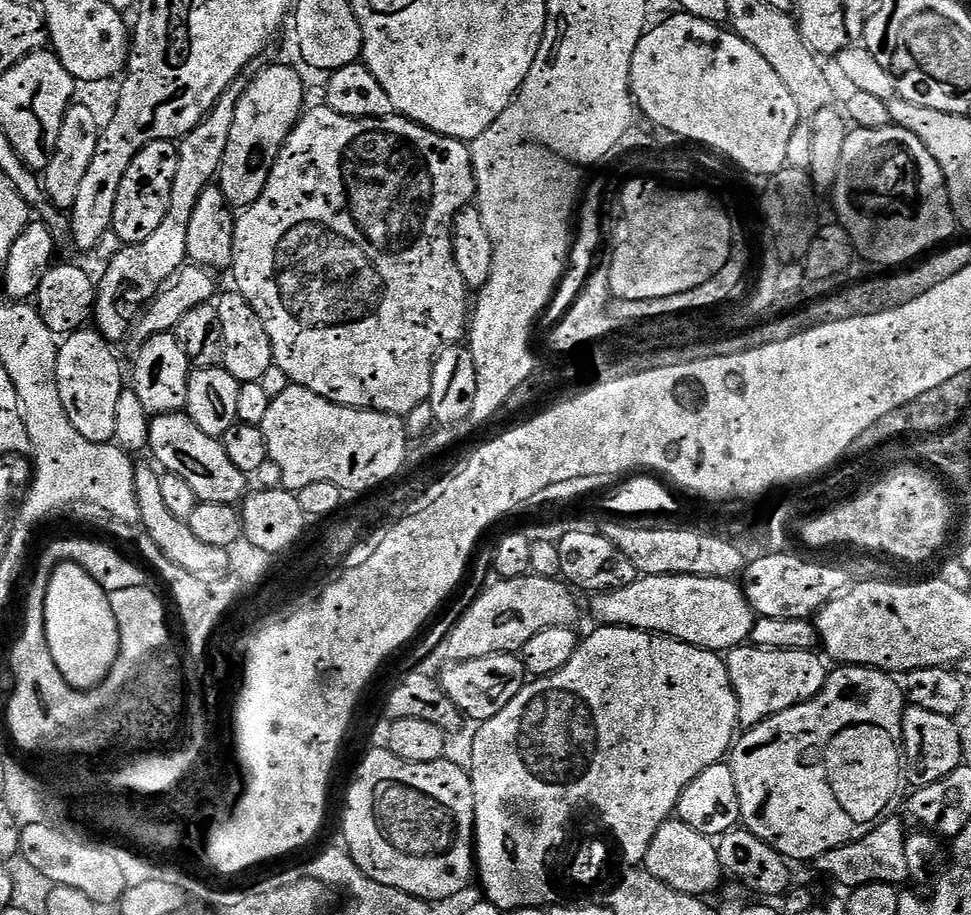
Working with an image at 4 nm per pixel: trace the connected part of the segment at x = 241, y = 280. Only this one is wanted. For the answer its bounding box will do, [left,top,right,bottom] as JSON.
[230,106,476,417]

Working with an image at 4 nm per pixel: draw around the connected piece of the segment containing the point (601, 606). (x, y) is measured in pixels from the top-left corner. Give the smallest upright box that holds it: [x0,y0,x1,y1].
[591,575,758,654]

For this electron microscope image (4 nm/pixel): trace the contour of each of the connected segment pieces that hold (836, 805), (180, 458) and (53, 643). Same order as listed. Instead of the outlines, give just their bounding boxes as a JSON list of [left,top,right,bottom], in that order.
[[730,666,906,862],[148,411,250,506],[45,561,120,689]]

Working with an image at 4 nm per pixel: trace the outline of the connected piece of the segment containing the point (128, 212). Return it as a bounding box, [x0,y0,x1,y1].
[112,140,179,245]

